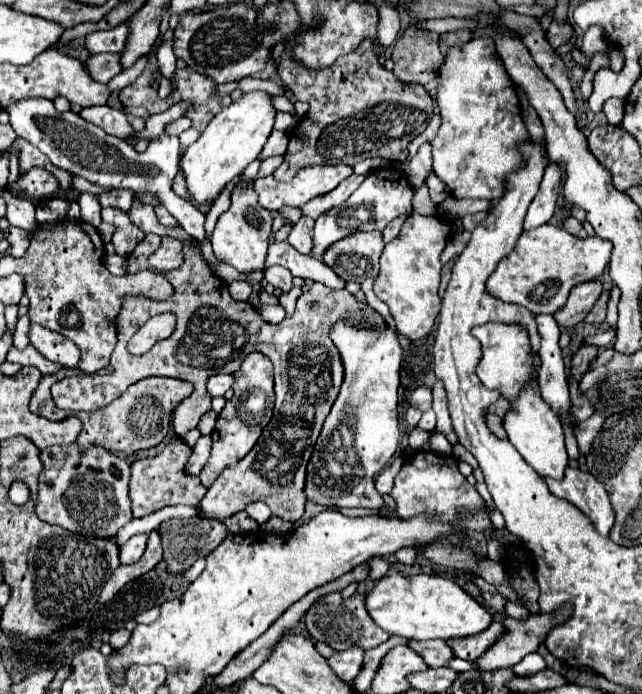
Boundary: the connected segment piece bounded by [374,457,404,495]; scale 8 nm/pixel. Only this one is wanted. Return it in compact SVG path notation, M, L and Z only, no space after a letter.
M396 457L378 477L376 477L376 491L380 493L380 495L386 495L386 493L390 493L390 489L392 489L392 485L394 485L394 477L398 475L398 469L402 467L402 463L404 463L404 459L402 457Z

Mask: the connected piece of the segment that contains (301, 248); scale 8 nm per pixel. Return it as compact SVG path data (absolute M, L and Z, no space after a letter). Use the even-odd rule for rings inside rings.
M302 217L302 219L294 225L294 229L292 229L290 237L288 237L288 243L290 243L298 253L310 255L310 253L312 253L312 229L314 229L314 221Z

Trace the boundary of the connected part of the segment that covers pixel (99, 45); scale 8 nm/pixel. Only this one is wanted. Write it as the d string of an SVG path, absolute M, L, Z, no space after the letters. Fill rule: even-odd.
M122 23L108 31L94 31L86 35L86 49L88 53L122 53L126 45L126 29L128 25Z

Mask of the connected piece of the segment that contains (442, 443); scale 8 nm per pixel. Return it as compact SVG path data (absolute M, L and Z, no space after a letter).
M432 431L432 435L430 435L430 451L432 453L440 453L440 455L450 455L452 453L452 445L448 443L448 439L442 433Z

